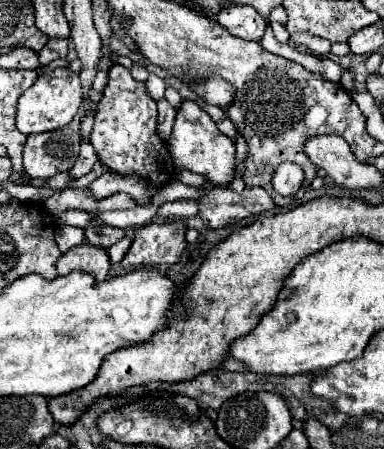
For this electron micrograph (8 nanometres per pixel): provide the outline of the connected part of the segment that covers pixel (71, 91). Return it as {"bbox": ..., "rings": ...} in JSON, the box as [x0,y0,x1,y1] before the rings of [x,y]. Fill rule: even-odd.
{"bbox":[16,68,82,136],"rings":[[[54,68],[52,72],[38,76],[36,84],[30,86],[20,96],[18,112],[16,112],[16,128],[26,136],[58,130],[72,122],[80,104],[82,104],[82,86],[80,86],[78,74],[72,72],[70,68]]]}

